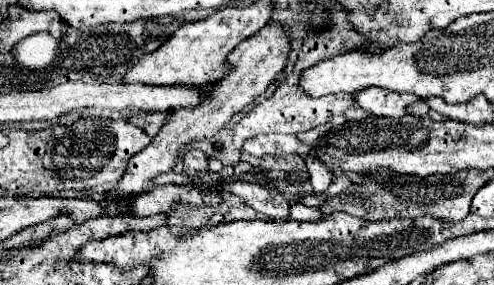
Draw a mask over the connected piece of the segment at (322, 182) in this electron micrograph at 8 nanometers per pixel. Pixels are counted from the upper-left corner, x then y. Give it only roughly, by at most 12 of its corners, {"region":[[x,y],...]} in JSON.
{"region":[[305,156],[315,194],[331,184],[331,172],[315,158]]}

